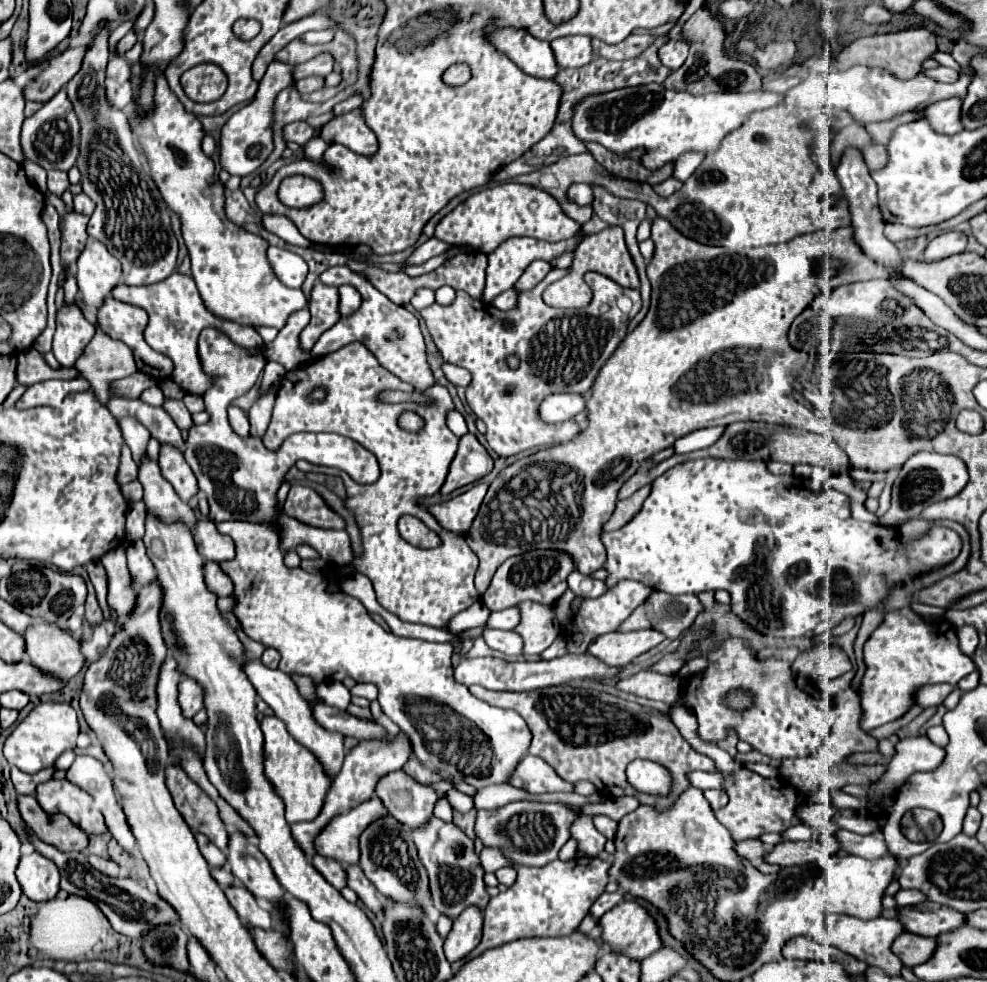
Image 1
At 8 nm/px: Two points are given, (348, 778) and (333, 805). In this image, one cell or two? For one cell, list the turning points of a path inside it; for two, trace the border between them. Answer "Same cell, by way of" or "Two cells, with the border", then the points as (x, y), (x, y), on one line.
Same cell, by way of (333, 796)

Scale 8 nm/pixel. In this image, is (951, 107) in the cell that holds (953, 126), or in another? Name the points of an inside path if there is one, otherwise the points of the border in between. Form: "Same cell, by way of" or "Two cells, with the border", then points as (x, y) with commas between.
Same cell, by way of (948, 119)

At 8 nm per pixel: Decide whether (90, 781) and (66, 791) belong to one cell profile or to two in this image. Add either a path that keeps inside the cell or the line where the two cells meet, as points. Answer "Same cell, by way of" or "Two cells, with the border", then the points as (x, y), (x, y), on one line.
Two cells, with the border (66, 778), (70, 782), (81, 786), (90, 796), (94, 797), (100, 812), (104, 815), (110, 833)

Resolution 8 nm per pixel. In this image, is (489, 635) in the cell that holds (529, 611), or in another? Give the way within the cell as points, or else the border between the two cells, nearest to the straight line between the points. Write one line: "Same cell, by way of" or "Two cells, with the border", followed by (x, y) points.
Two cells, with the border (514, 632), (516, 632), (516, 634), (519, 634), (523, 640), (523, 648), (521, 649), (520, 658)

